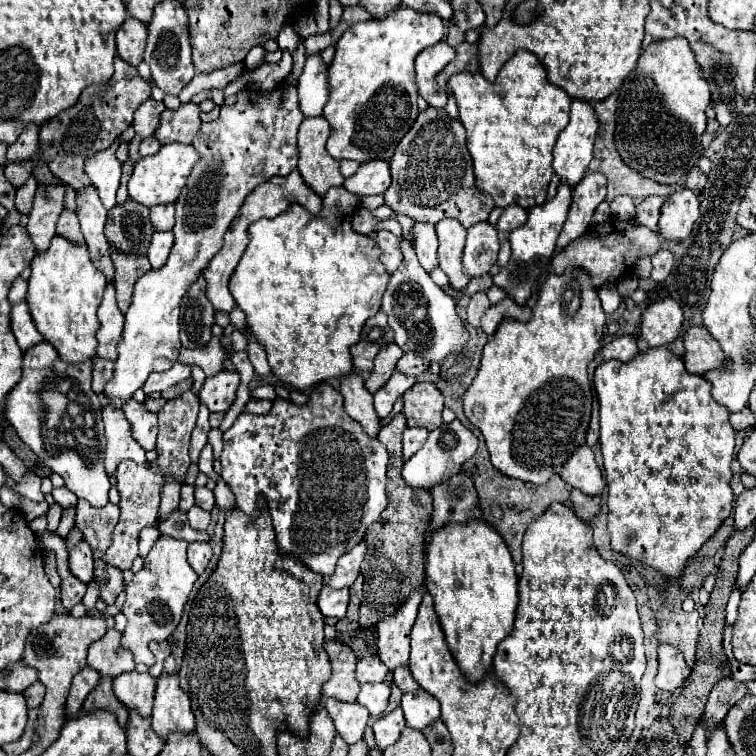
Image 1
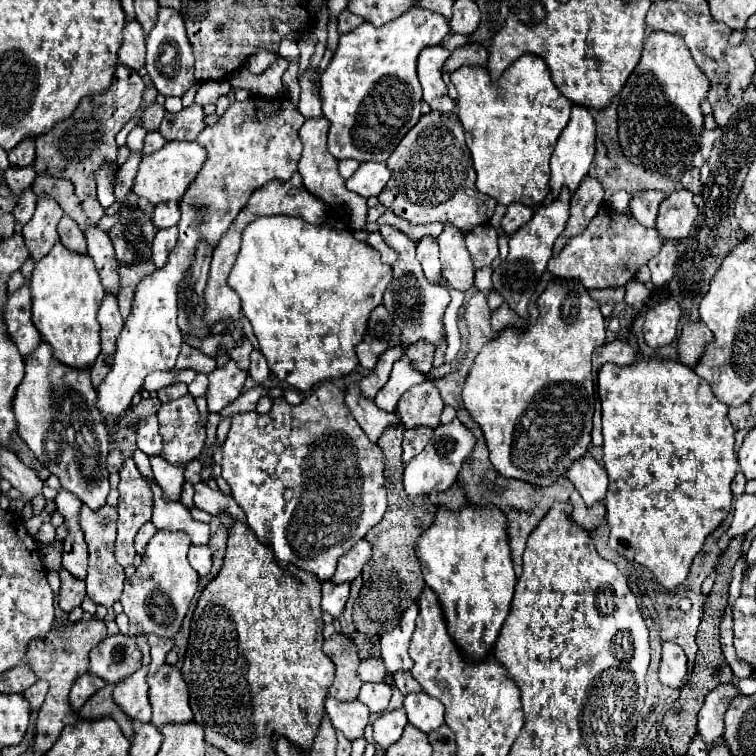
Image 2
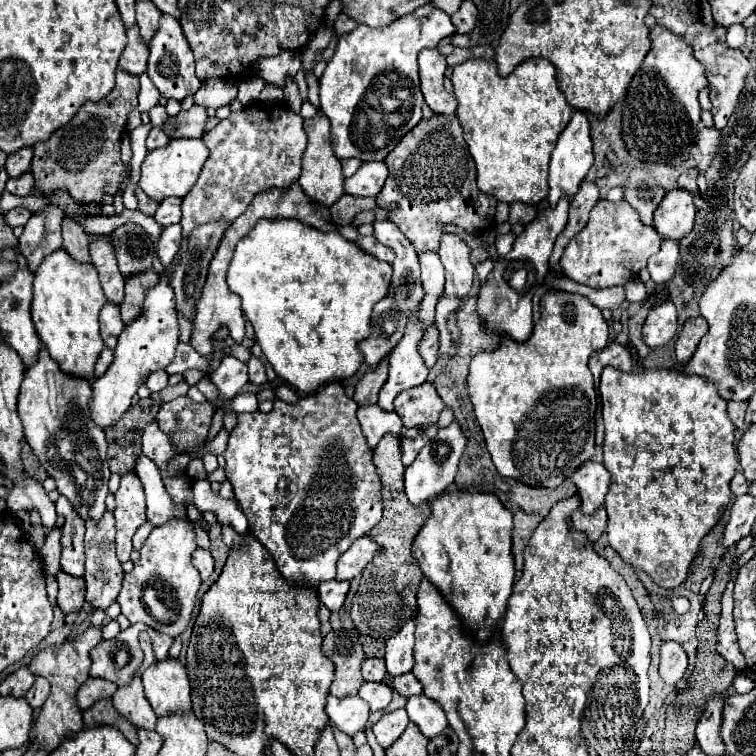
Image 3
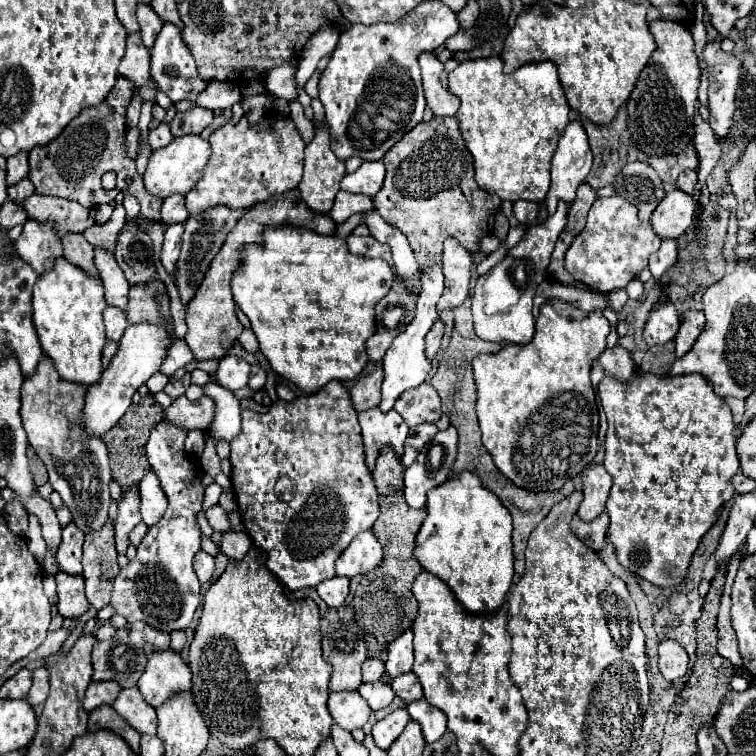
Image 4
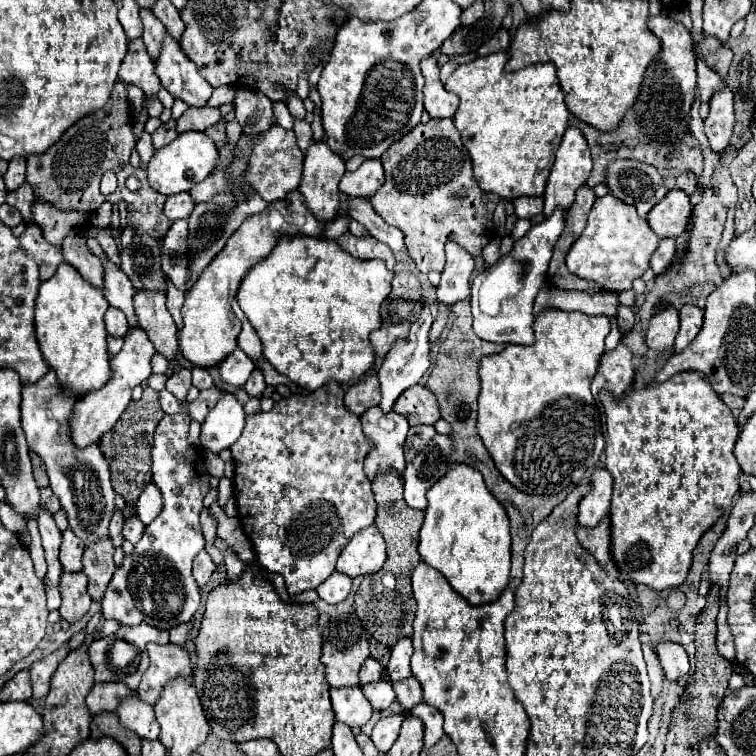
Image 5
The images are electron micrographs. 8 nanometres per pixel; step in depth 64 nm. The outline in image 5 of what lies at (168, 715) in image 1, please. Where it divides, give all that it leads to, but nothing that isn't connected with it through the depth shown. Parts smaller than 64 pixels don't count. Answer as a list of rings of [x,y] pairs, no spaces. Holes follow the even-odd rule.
[[[148,644],[146,650],[150,654],[150,666],[144,672],[136,694],[146,704],[154,706],[168,682],[174,678],[192,676],[192,662],[188,658],[188,652],[176,644]]]

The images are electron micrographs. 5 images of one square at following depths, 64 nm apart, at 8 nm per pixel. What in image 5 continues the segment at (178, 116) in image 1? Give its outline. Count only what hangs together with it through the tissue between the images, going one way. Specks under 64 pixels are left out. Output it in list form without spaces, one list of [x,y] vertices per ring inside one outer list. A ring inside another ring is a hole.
[[[188,108],[178,120],[176,120],[176,132],[184,134],[184,132],[202,132],[208,126],[216,124],[220,120],[220,110],[218,108]]]

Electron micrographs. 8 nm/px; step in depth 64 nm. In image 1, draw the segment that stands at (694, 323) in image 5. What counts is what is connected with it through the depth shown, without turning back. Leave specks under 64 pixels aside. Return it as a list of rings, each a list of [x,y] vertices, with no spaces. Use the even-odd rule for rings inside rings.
[[[692,326],[684,334],[684,346],[686,354],[682,360],[690,374],[704,376],[710,370],[722,370],[726,366],[724,352],[720,350],[718,342],[710,336],[706,328]]]

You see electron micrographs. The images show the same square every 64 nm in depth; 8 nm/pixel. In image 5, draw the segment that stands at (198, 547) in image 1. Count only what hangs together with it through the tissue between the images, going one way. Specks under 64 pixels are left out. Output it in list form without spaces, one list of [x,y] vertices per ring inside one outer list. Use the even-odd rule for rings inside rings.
[[[204,550],[200,554],[196,554],[196,558],[194,558],[194,578],[196,578],[198,586],[204,586],[210,580],[214,570],[216,570],[216,564],[212,562],[212,558]]]

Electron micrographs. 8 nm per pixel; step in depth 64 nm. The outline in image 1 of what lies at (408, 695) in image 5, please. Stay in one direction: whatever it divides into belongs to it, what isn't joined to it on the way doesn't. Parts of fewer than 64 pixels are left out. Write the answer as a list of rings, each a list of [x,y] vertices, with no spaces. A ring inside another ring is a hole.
[[[398,666],[398,668],[394,670],[394,684],[396,684],[402,692],[408,692],[408,690],[416,690],[416,688],[418,688],[418,684],[416,684],[416,680],[412,678],[408,666]]]

